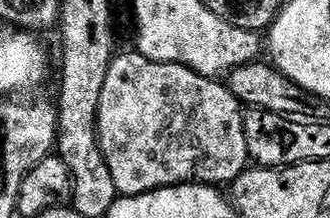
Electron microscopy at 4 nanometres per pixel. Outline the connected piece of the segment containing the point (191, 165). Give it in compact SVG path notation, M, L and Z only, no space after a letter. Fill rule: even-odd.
M131 53L131 55L115 54L110 60L108 77L104 77L104 91L100 93L100 109L98 110L98 140L104 153L104 161L108 165L108 173L112 173L112 181L116 181L116 189L123 196L142 195L145 191L154 191L159 187L180 185L185 181L218 181L227 179L233 181L247 170L250 154L246 144L246 124L244 122L244 107L237 96L233 94L225 82L198 75L185 63L161 63L148 57Z

